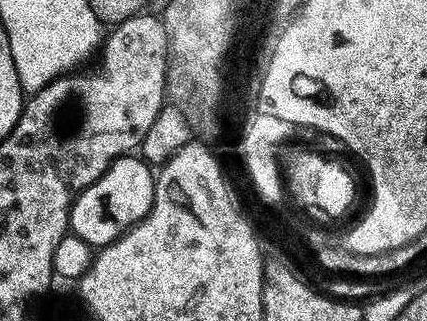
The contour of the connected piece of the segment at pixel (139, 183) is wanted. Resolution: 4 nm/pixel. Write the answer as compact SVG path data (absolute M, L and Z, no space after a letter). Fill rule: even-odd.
M130 153L123 155L112 163L94 183L87 185L77 194L73 200L73 208L69 211L69 230L78 235L83 241L87 241L90 247L100 249L108 243L113 243L120 235L124 235L131 227L136 227L141 220L147 217L147 213L153 204L153 184L155 171L144 158Z

